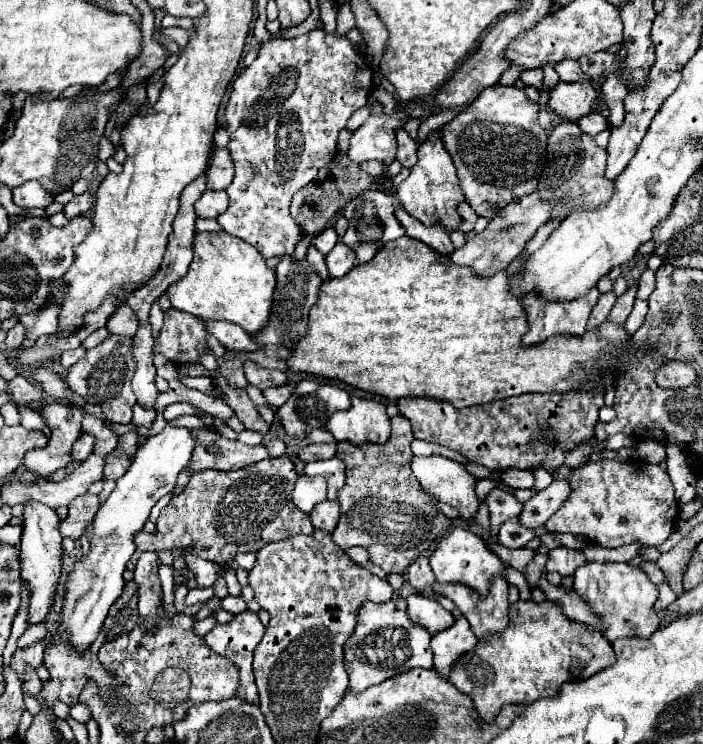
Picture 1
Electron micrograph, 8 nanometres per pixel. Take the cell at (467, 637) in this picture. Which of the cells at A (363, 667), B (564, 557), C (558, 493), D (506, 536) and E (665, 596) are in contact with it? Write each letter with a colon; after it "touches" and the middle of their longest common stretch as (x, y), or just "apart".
A: touches (432, 650)
B: apart
C: apart
D: apart
E: apart

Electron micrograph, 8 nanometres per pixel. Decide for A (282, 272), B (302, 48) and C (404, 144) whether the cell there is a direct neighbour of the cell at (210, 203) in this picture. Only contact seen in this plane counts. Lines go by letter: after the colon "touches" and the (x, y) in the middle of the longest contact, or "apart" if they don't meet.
A: apart
B: touches (227, 206)
C: apart

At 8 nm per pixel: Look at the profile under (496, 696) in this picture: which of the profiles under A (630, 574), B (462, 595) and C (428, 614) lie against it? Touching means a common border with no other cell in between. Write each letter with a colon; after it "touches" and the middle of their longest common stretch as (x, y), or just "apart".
A: touches (606, 637)
B: touches (503, 628)
C: apart

